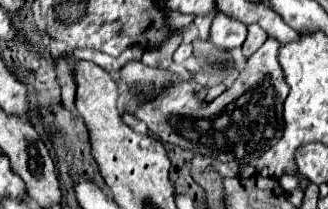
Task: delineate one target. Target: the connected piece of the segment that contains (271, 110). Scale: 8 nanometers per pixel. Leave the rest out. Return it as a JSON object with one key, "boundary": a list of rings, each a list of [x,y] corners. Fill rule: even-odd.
{"boundary":[[[268,38],[260,46],[260,50],[256,50],[256,54],[248,58],[246,68],[240,72],[232,88],[222,92],[214,102],[206,106],[196,102],[194,90],[178,74],[160,68],[148,68],[142,62],[134,60],[121,68],[117,85],[130,104],[130,114],[146,122],[150,132],[156,134],[162,142],[188,148],[212,160],[240,164],[264,154],[264,150],[280,140],[280,134],[284,130],[282,102],[288,96],[288,84],[284,82],[284,74],[278,64],[278,48],[280,44],[274,38]],[[150,82],[164,86],[164,92],[156,100],[142,102],[134,96],[132,90],[136,88],[136,84]]]}

